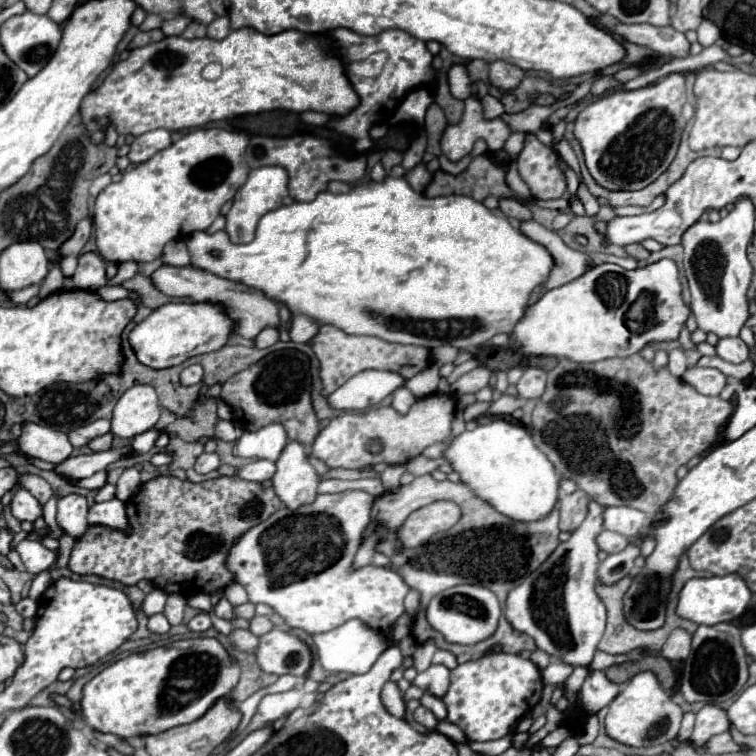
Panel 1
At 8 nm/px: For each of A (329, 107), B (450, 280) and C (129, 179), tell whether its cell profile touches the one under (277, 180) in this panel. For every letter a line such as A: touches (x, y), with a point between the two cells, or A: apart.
A: apart
B: touches (255, 227)
C: touches (241, 185)

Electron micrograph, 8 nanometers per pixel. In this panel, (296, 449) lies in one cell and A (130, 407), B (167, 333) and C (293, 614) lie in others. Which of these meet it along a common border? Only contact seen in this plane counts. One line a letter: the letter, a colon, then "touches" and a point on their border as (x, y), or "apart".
A: apart
B: apart
C: touches (301, 505)

